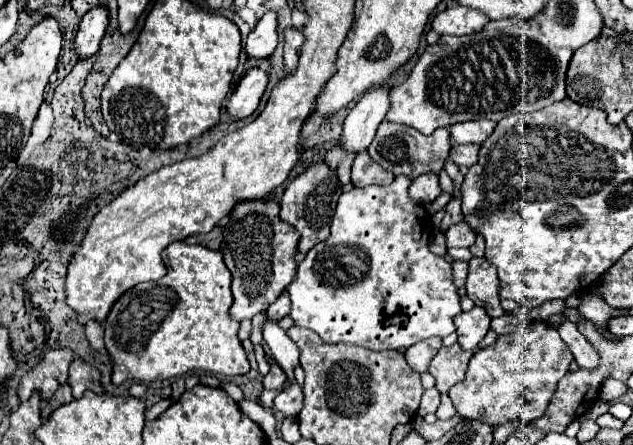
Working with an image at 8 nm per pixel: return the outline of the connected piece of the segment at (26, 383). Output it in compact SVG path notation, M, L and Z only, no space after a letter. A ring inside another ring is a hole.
M69 348L49 350L35 368L23 374L19 382L19 400L29 400L33 390L39 390L41 398L49 400L55 390L67 382L67 370L73 358L75 354Z

